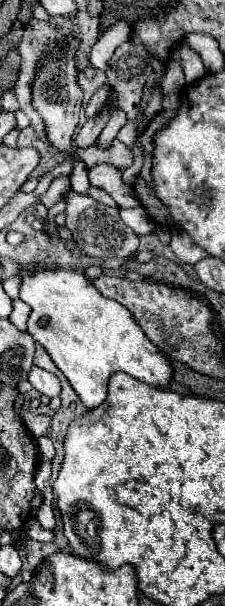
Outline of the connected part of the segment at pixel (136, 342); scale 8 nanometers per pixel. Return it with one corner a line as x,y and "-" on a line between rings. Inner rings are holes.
33,264
23,266
19,276
19,298
31,306
27,332
47,350
55,366
63,372
89,410
105,400
107,380
115,372
125,372
157,388
169,384
171,366
167,358
149,342
133,314
123,304
97,292
81,272

